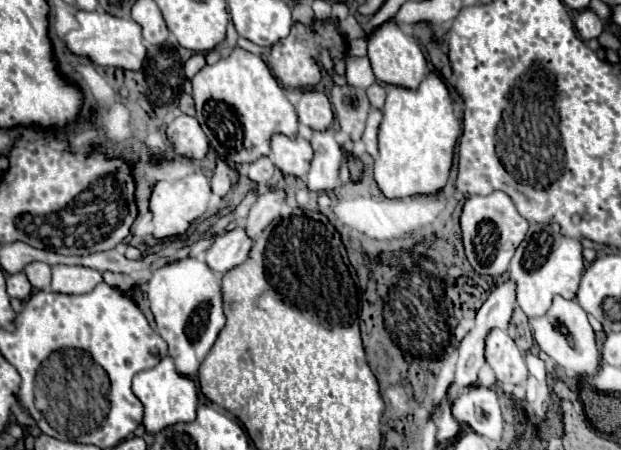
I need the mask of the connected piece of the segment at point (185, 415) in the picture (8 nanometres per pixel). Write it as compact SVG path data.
M164 357L156 367L140 371L134 377L132 389L136 397L144 405L144 425L148 433L158 433L166 425L174 425L178 421L194 421L198 407L198 387L194 379L176 371L172 357Z

